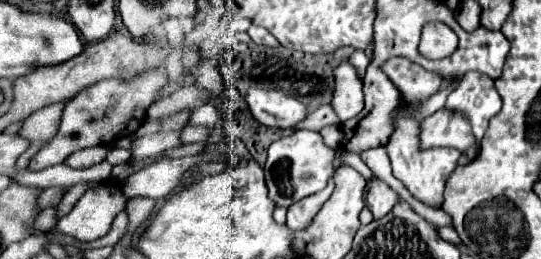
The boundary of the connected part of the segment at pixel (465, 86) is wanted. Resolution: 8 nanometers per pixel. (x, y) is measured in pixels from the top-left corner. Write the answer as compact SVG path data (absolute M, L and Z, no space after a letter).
M469 72L459 80L445 106L465 114L473 126L475 138L481 140L489 120L501 110L501 96L497 94L495 82L489 76Z

